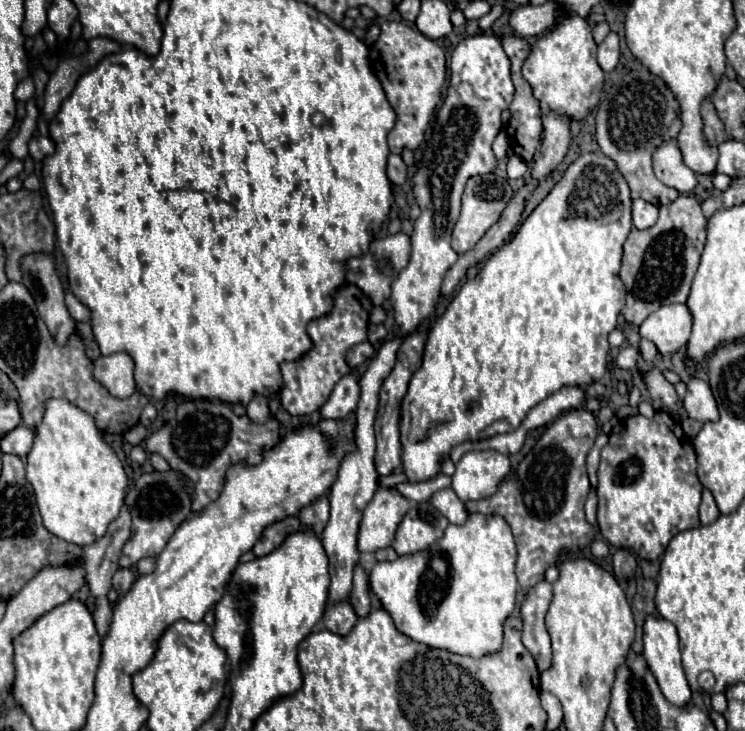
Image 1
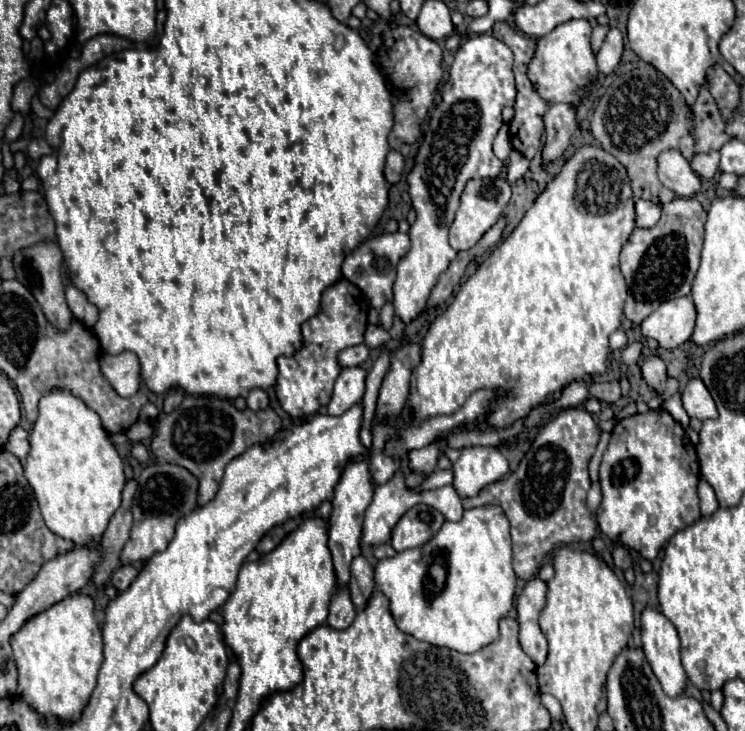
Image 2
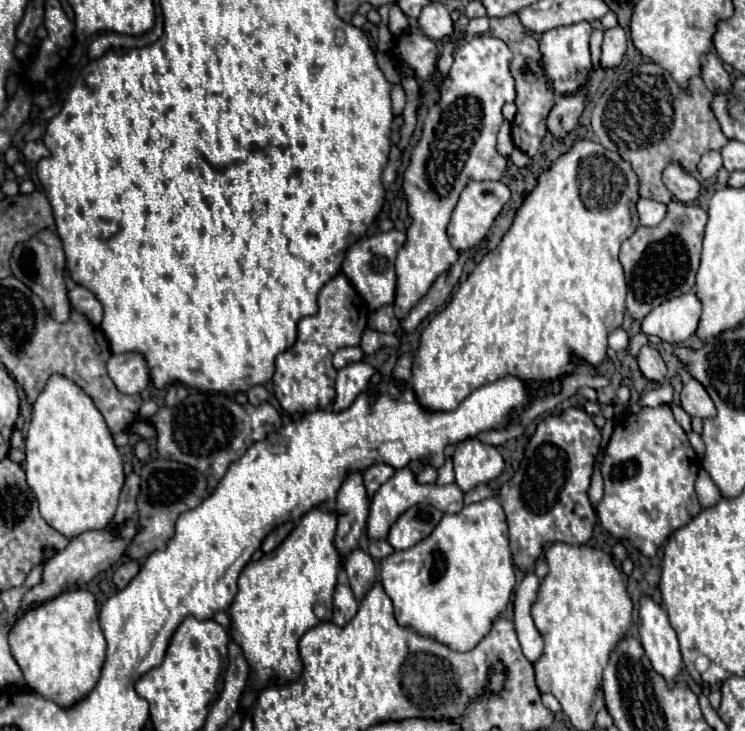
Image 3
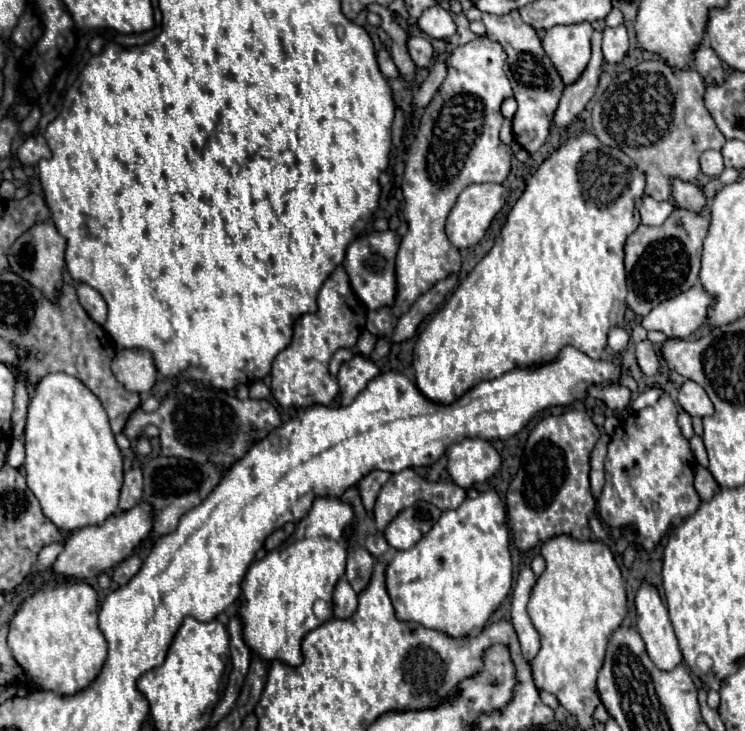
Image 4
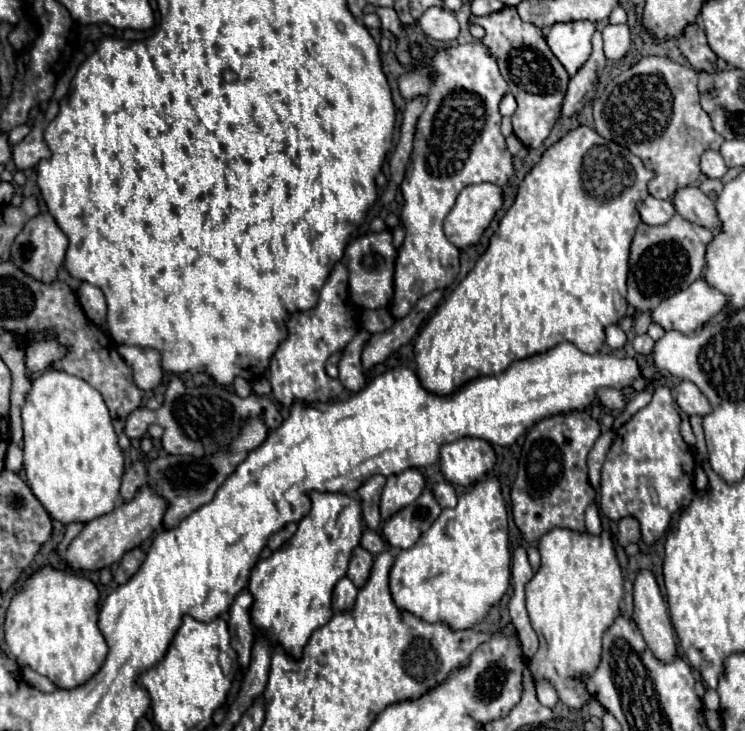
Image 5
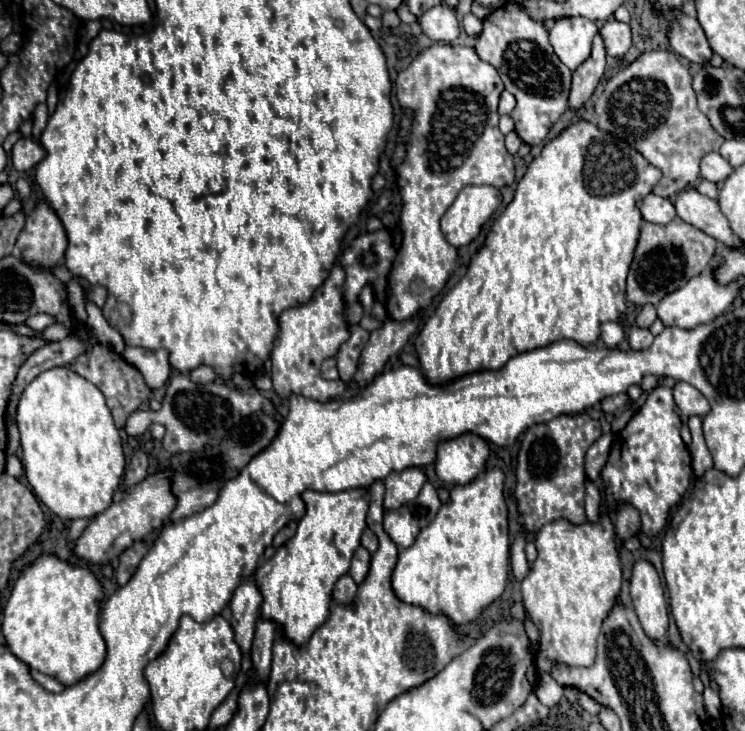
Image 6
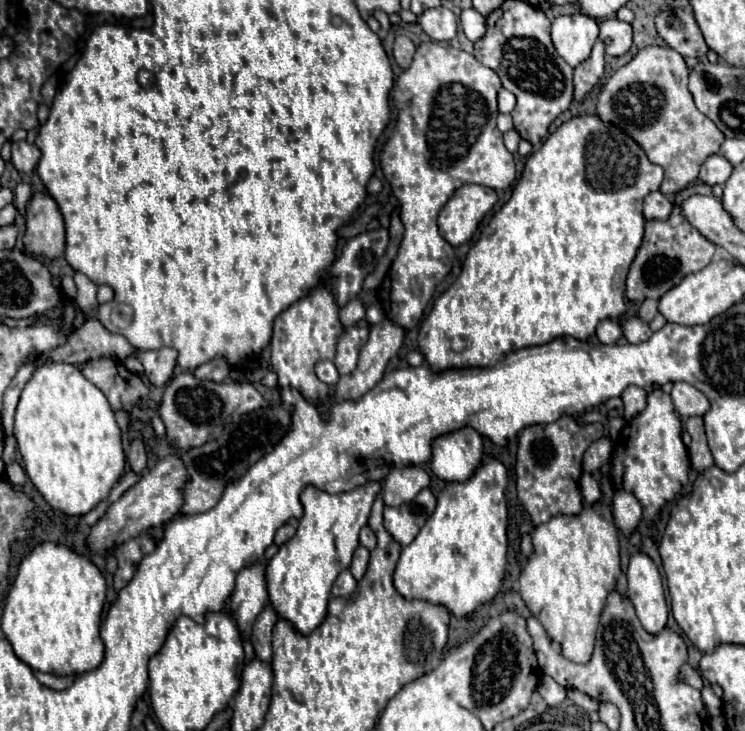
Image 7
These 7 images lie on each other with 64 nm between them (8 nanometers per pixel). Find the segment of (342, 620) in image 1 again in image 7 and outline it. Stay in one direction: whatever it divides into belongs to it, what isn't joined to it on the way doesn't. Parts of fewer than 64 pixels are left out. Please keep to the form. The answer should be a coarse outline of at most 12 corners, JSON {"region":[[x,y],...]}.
{"region":[[344,570],[332,588],[332,596],[350,598],[356,580]]}

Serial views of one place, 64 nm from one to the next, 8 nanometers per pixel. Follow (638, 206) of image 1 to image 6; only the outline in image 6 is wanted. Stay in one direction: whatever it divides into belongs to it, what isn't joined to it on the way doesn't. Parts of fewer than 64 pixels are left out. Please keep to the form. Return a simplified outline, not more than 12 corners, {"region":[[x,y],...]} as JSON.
{"region":[[656,194],[644,198],[640,212],[652,224],[676,218],[674,204]]}

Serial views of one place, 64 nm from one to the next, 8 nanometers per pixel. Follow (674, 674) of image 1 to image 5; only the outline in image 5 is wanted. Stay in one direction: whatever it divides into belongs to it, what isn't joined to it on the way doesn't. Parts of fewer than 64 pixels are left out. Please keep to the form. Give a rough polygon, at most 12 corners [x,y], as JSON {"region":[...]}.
{"region":[[648,570],[634,582],[634,620],[658,660],[678,658],[668,606]]}

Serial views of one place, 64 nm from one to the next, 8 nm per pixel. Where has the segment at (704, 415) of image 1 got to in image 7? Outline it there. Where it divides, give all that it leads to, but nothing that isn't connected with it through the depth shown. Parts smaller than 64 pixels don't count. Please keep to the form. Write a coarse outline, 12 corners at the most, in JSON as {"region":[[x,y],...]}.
{"region":[[686,382],[672,388],[674,408],[682,418],[704,416],[708,398]]}

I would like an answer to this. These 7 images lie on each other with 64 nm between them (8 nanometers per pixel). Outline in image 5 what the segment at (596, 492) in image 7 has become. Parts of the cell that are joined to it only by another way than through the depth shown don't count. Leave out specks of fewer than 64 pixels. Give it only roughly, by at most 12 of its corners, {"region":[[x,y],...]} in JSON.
{"region":[[596,502],[585,512],[586,530],[594,535],[602,531],[602,522]]}

